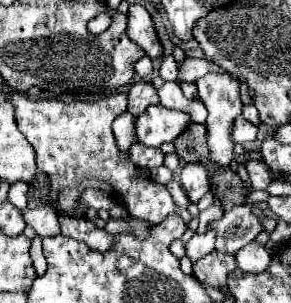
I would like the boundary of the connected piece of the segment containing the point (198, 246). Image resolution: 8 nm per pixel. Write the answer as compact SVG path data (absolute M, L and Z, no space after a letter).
M207 231L203 237L191 237L191 241L187 241L185 247L187 247L187 257L195 263L215 249L215 233Z

